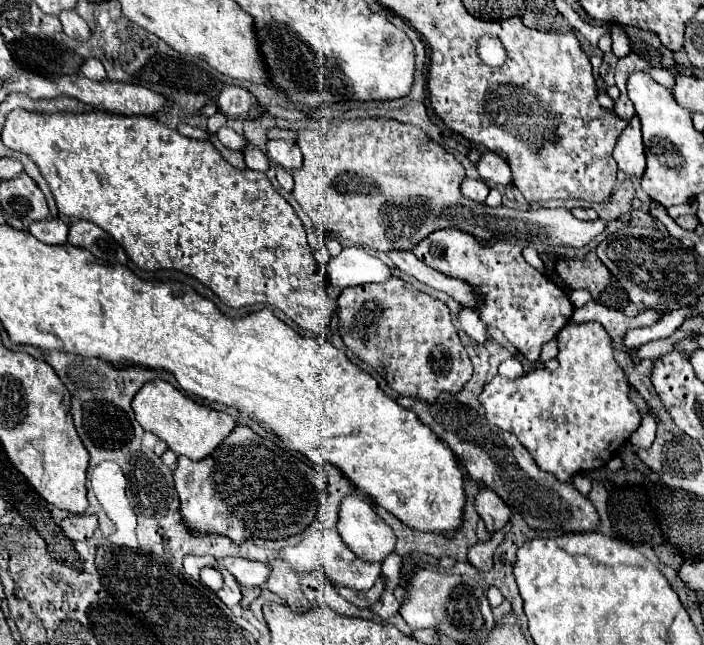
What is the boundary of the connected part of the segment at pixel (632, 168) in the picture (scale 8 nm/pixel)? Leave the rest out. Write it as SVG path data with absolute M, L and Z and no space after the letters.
M636 115L628 121L628 127L622 131L612 155L620 171L624 171L630 177L642 177L646 157L644 157L644 145L640 137L640 121Z

